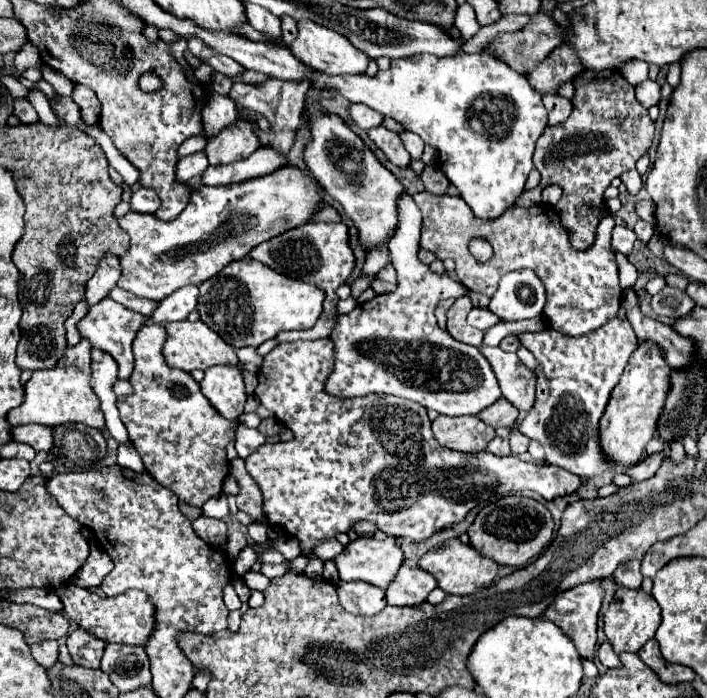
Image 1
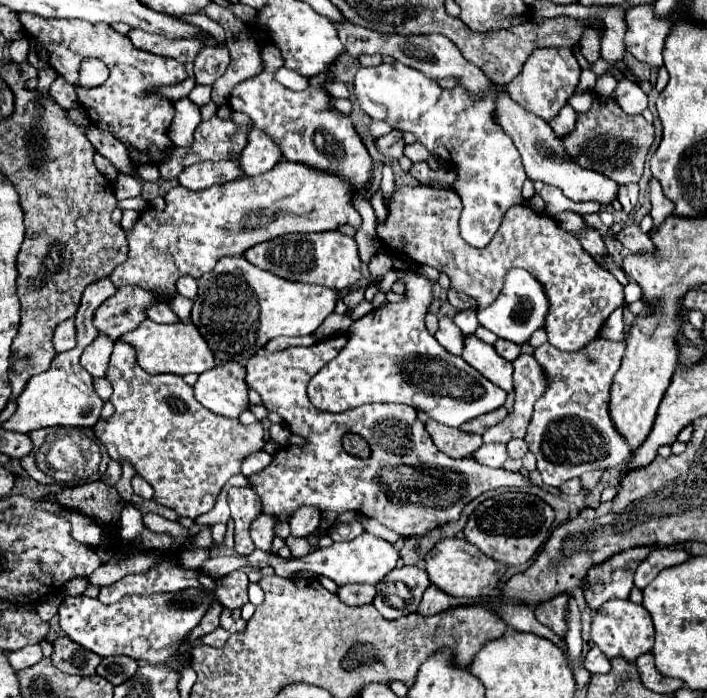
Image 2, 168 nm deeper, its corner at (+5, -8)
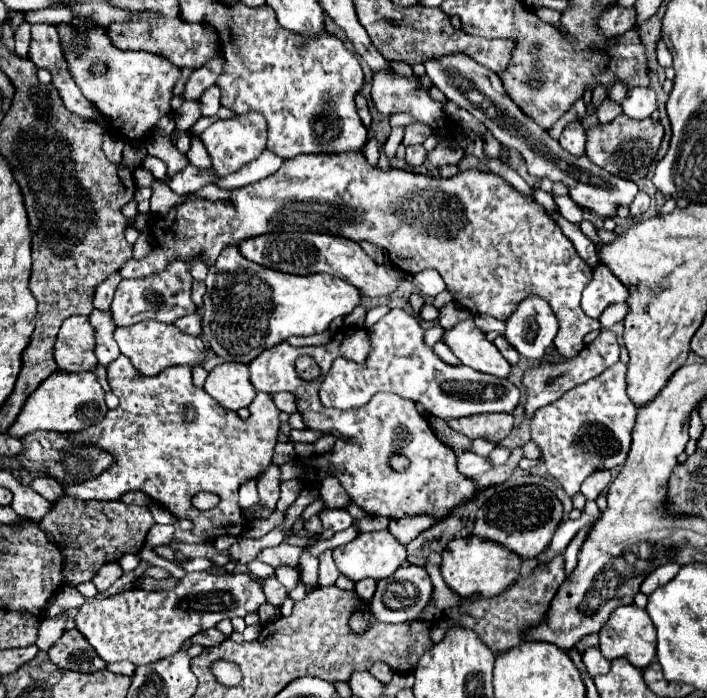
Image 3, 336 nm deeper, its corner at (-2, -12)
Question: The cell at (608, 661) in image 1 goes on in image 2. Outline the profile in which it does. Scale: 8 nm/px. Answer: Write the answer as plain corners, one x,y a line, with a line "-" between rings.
591,646
591,650
589,650
587,656
585,656
583,666
585,666
591,674
607,674
607,672
611,670
609,658
605,658
603,652
601,652
597,646

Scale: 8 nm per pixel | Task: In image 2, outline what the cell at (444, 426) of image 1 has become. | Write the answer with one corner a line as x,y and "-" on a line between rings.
427,420
425,426
433,438
433,444
451,458
471,458
483,446
483,438
479,434
467,434
459,428
451,428
435,420

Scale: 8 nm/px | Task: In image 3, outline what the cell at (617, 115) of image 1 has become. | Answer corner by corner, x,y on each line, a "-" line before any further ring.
620,114
610,124
598,124
586,132
586,138
588,138
586,156
596,166
608,170
610,174
636,182
648,174
648,168
660,148
662,136
664,136
664,128
660,120
652,120
652,118
632,120
626,114

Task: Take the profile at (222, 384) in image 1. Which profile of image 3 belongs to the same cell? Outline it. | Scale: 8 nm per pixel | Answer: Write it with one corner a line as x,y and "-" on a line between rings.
236,362
214,366
206,378
204,390
226,410
246,408
256,396
256,390
248,380
248,366

